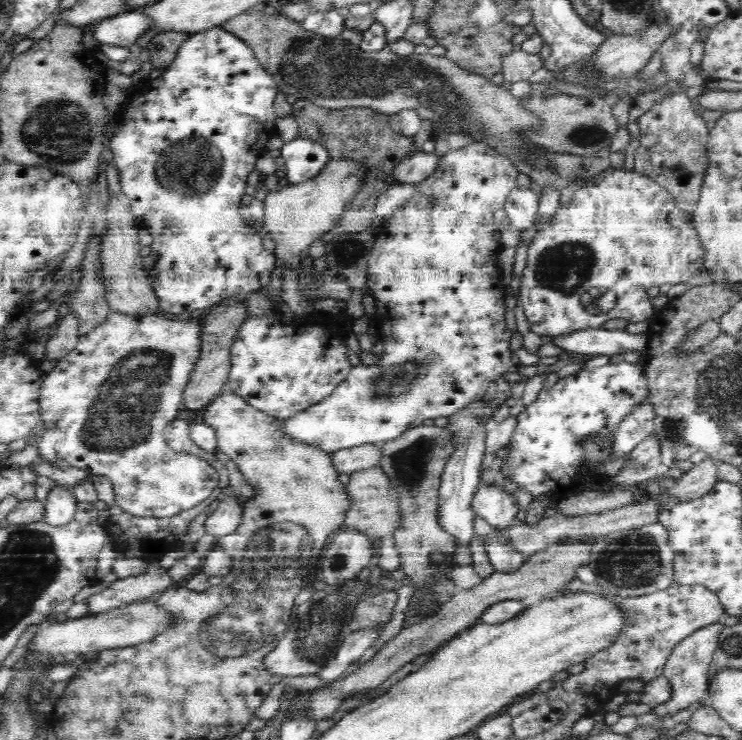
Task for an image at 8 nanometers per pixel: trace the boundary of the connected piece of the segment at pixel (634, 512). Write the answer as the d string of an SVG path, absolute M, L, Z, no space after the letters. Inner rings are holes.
M634 502L614 510L605 510L604 512L585 514L582 516L566 516L556 513L548 513L536 524L526 524L522 522L520 526L510 525L504 529L498 529L489 524L483 518L474 519L473 529L475 536L479 537L480 543L484 544L484 539L490 537L490 534L501 533L504 531L508 535L511 545L521 552L527 559L536 552L545 550L546 547L563 542L578 541L580 538L599 538L602 535L612 534L612 532L624 531L631 528L638 528L642 525L654 524L657 521L655 516L655 502Z

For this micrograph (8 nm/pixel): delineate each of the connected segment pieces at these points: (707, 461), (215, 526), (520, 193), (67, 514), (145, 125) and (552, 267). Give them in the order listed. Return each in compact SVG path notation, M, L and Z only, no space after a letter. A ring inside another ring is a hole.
M707 457L678 478L678 482L670 491L676 497L676 501L687 501L696 495L705 495L718 481L715 460Z
M235 495L220 500L216 510L205 520L207 534L217 538L234 531L241 521L242 504Z
M516 186L510 191L501 213L505 213L509 223L521 232L534 226L538 200L539 196L532 189Z
M56 485L47 494L43 520L54 526L63 525L73 518L76 506L74 494L70 493L64 485Z
M220 26L190 34L163 74L152 82L145 81L142 84L136 84L136 96L129 94L122 103L122 114L119 119L122 130L109 136L110 149L112 149L113 162L119 174L120 186L130 200L133 216L136 216L140 222L144 222L144 228L153 236L150 248L152 252L158 254L158 260L150 270L149 277L151 288L158 297L159 311L164 316L184 318L211 311L218 304L224 304L226 300L232 300L234 296L244 296L246 293L261 289L271 281L270 274L276 267L275 253L266 250L260 234L256 234L254 228L244 224L240 216L240 206L242 206L242 196L246 194L248 174L254 170L256 160L267 154L266 143L275 135L277 115L274 102L279 92L274 78L260 66L252 49L240 38Z
M608 168L584 182L584 188L576 188L573 196L566 206L554 213L550 222L538 225L538 234L528 245L523 276L515 286L534 334L547 340L578 333L578 330L598 328L614 318L634 323L650 320L653 317L652 286L690 281L703 273L703 249L692 219L674 205L672 196L653 178L635 170ZM606 290L613 290L617 297L610 310L602 310L602 302L598 301Z

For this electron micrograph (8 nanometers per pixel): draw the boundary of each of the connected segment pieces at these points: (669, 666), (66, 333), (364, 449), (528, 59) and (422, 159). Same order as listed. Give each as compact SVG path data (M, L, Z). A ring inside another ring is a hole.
M723 622L704 626L704 628L696 630L694 634L690 634L690 636L687 636L674 647L666 662L663 673L672 686L673 694L667 702L658 703L656 707L652 707L652 711L656 715L662 717L673 715L675 712L690 706L692 703L706 696L710 664L712 663L716 648L718 648L718 636L724 628Z
M70 311L59 322L56 333L46 341L45 360L53 360L56 363L62 360L74 350L78 339L78 315Z
M366 443L337 450L331 453L332 464L340 473L352 473L378 467L381 463L382 453L380 444Z
M524 49L512 51L504 57L502 72L504 81L507 83L528 81L542 68L542 62L540 55L526 52Z
M416 152L411 157L402 159L394 167L394 181L406 185L416 185L434 172L440 159L441 157L434 152Z

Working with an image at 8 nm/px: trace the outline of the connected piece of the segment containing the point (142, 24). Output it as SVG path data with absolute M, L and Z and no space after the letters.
M122 11L101 20L92 32L94 38L101 43L128 48L150 29L150 24L152 19L144 11Z

